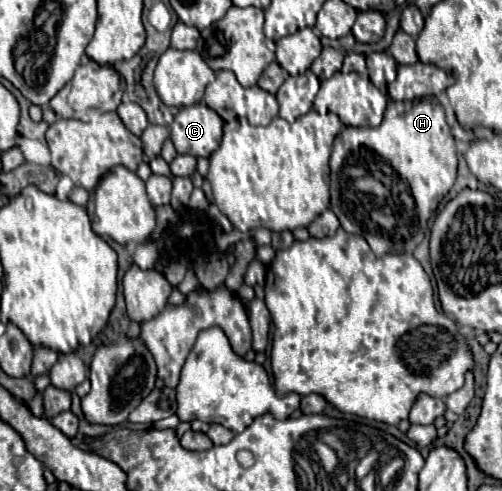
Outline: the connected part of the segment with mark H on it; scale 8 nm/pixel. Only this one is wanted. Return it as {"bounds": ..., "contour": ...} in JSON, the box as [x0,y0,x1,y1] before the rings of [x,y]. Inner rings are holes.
{"bounds":[330,96,456,258],"contour":[[[430,96],[414,102],[390,102],[378,128],[344,126],[336,136],[330,158],[330,210],[338,216],[342,228],[362,236],[378,258],[388,252],[410,254],[424,240],[428,220],[438,202],[454,186],[456,168],[454,138],[438,100]],[[376,166],[380,166],[380,176],[388,176],[390,192],[400,196],[378,200],[356,190],[354,180],[366,174],[374,176]]]}

